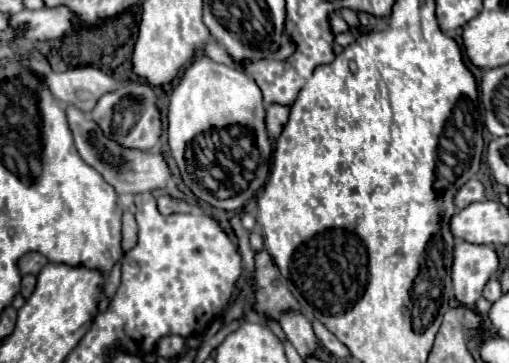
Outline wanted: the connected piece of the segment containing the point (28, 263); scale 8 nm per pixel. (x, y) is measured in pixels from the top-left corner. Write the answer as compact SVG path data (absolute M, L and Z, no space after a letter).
M28 252L18 260L18 268L22 274L38 274L40 268L44 268L44 264L48 264L48 258L40 252Z

